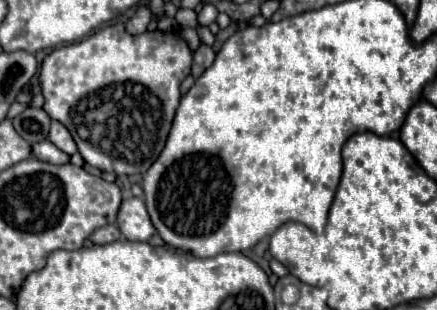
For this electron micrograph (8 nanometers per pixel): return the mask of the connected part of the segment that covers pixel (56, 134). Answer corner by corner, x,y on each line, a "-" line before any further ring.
57,120
51,124
51,132
49,132
49,140
63,152
67,154
75,154
77,152
77,146
75,146
75,140
71,138
71,134
67,132
67,128
63,124
59,124

